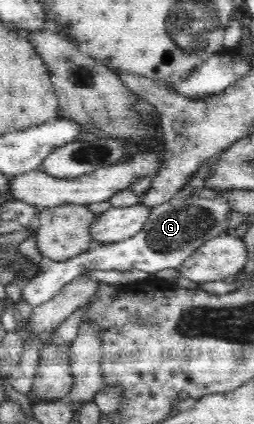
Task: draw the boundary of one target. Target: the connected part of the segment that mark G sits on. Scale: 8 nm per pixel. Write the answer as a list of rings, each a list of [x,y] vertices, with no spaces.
[[[178,193],[168,203],[151,209],[149,219],[137,235],[114,244],[93,245],[89,250],[65,259],[64,262],[47,260],[45,269],[21,287],[21,301],[27,301],[33,306],[45,303],[53,299],[63,285],[71,283],[73,279],[87,271],[139,269],[154,275],[161,269],[179,269],[180,265],[183,265],[183,262],[205,241],[227,233],[227,217],[231,213],[233,213],[231,203],[225,199],[201,199],[201,197],[186,199]]]

